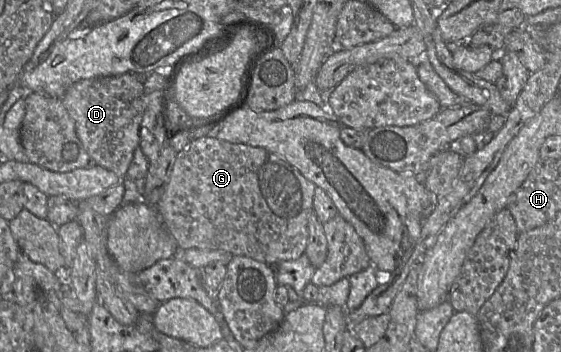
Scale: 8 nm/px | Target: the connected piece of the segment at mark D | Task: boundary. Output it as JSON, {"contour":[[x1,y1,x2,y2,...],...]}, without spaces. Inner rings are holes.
{"contour":[[124,73,82,79,70,86,62,98,86,151,97,165,122,179,126,178,134,151,140,146,140,127,146,108,145,86,138,75,145,74]]}

